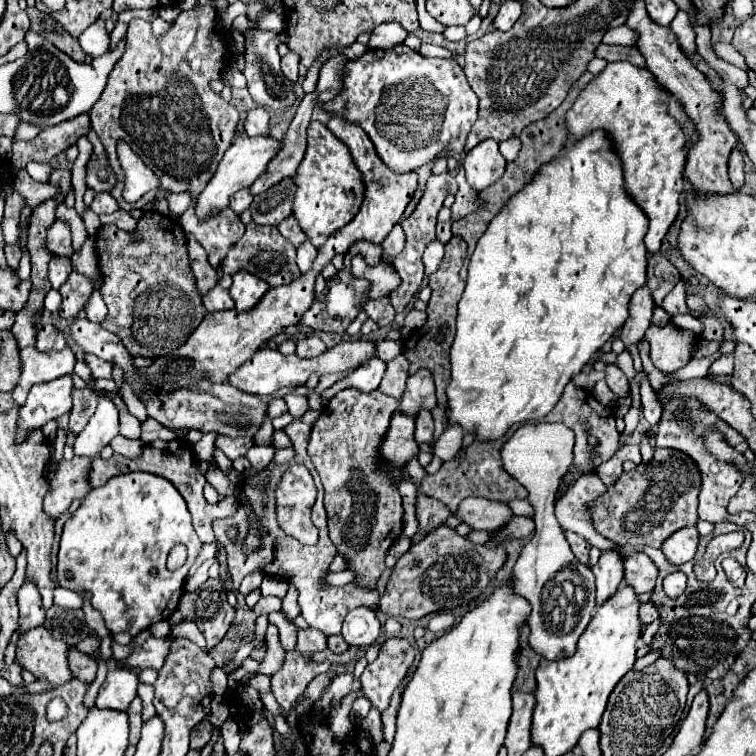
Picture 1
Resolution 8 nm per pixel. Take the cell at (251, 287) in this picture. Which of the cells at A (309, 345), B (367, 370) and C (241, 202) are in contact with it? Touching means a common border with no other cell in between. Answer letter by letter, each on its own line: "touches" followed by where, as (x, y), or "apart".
A: apart
B: apart
C: apart

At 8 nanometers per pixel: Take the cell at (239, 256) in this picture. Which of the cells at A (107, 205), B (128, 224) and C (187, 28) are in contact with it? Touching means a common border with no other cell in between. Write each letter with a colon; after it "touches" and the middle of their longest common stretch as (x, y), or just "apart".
A: apart
B: apart
C: touches (231, 246)

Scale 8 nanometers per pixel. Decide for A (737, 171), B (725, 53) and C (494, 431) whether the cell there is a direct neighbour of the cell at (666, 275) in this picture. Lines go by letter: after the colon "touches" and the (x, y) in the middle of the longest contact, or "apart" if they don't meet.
A: apart
B: apart
C: touches (646, 269)

